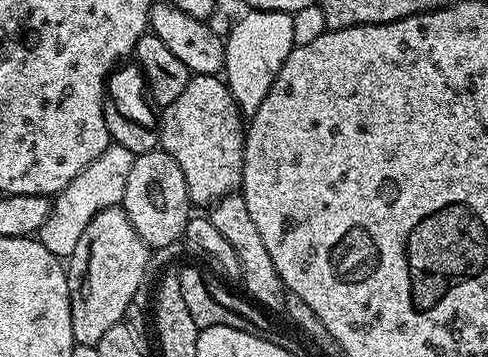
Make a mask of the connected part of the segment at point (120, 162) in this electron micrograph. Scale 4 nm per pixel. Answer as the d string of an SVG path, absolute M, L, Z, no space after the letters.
M112 142L107 146L102 156L86 164L86 168L82 168L82 172L78 172L78 176L74 176L74 180L70 180L70 184L66 184L66 188L55 195L52 217L41 228L38 241L50 248L50 252L54 252L57 258L67 259L78 245L82 232L86 232L86 224L90 224L90 220L94 220L98 212L123 203L126 196L126 179L130 177L130 168L134 168L135 159L136 154L131 145Z

